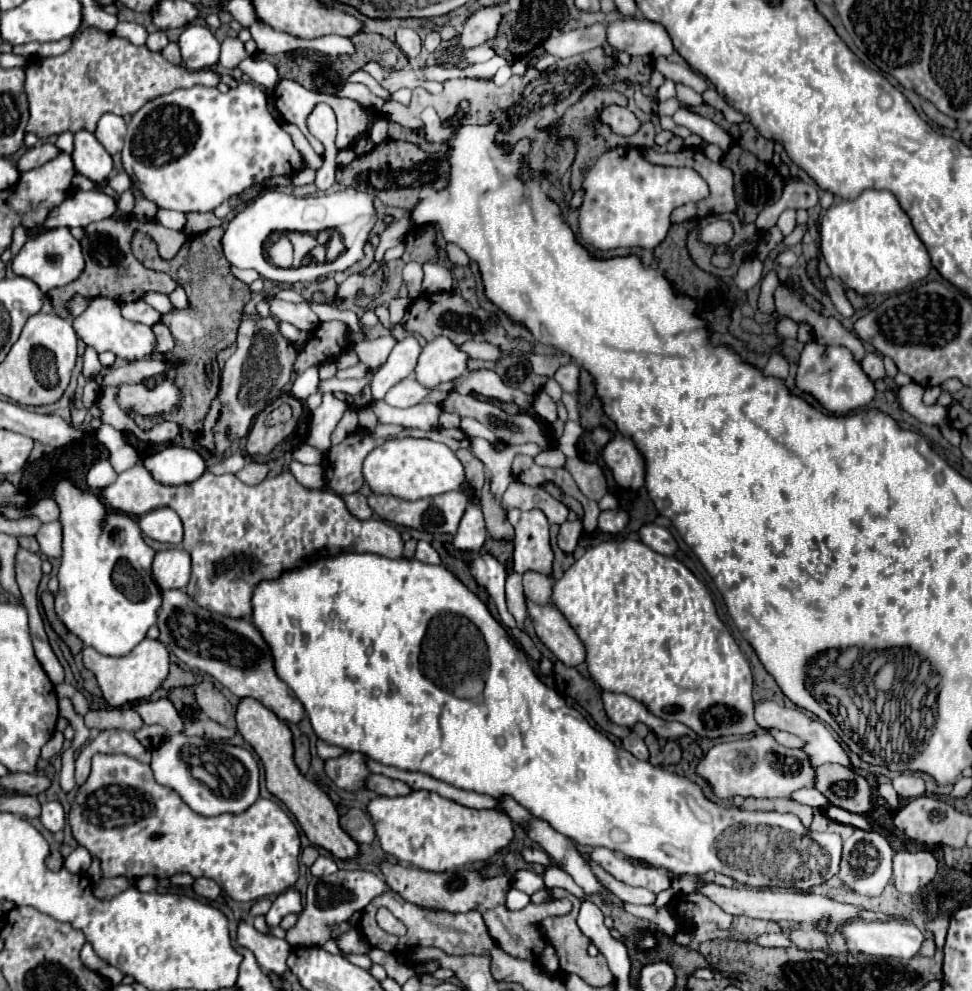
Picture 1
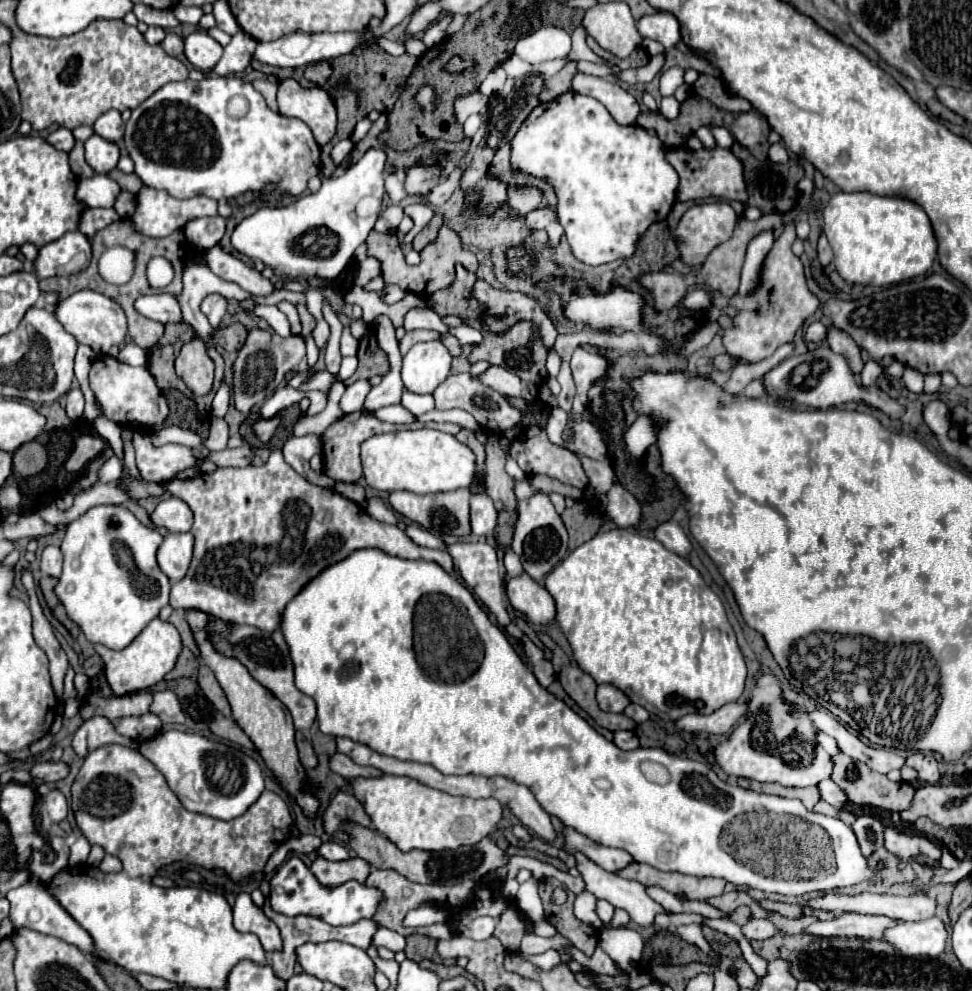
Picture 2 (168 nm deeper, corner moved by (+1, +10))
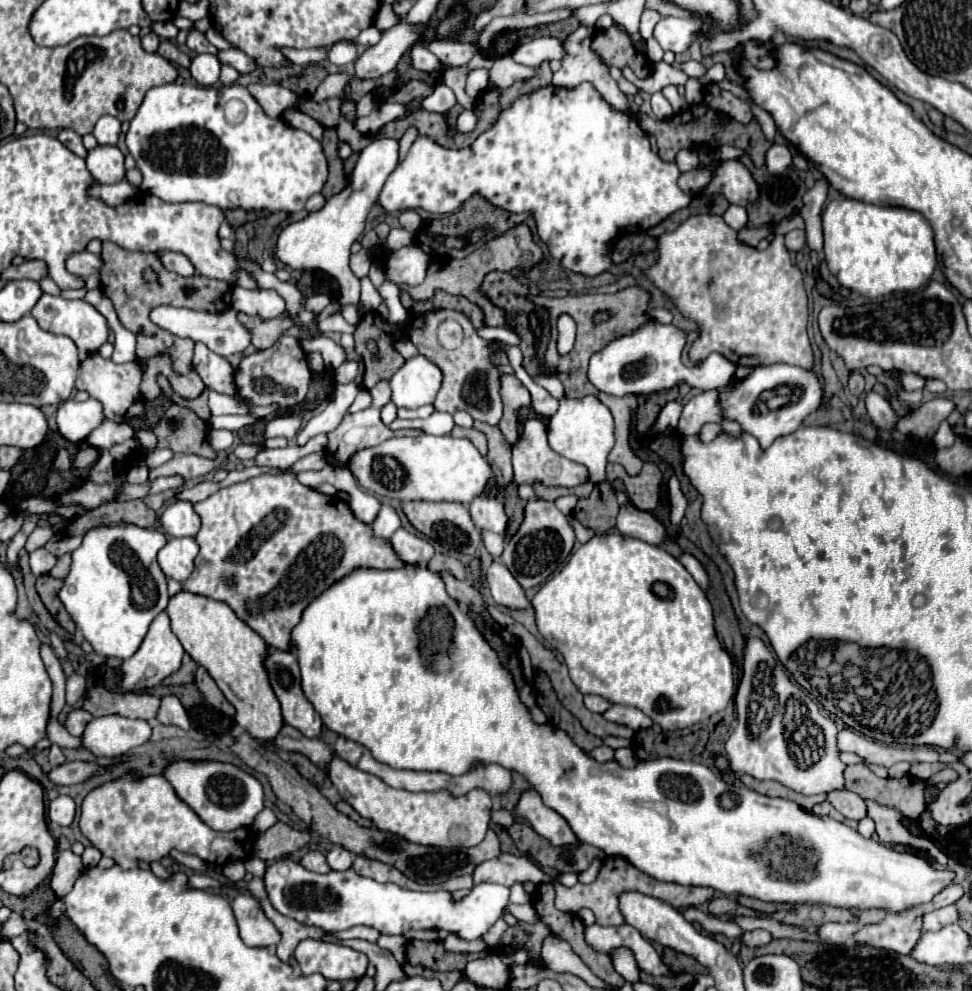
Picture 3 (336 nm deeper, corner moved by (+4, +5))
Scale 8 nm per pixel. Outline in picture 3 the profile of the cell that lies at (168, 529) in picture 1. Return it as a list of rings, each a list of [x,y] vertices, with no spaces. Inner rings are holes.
[[[174,502],[160,514],[160,526],[168,536],[196,536],[200,530],[200,518],[190,502]]]

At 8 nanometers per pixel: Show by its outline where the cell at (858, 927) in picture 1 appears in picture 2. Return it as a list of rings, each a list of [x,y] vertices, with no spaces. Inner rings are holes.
[[[937,917],[919,923],[901,923],[897,929],[885,933],[885,939],[909,957],[939,957],[945,951],[947,937],[947,925]]]

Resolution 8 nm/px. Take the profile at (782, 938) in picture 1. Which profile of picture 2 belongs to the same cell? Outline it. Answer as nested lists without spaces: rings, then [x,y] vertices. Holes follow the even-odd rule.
[[[753,919],[743,927],[747,939],[769,939],[777,933],[777,927],[769,919]]]

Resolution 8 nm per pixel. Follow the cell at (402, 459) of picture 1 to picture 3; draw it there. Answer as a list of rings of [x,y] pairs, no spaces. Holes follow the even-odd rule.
[[[422,434],[418,438],[388,438],[378,446],[358,450],[358,454],[350,458],[348,468],[358,484],[376,496],[398,500],[446,500],[462,504],[480,496],[492,474],[486,458],[478,454],[470,440],[430,434]]]

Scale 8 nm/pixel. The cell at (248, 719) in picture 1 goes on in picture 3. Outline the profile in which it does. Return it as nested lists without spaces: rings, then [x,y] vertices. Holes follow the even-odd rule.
[[[180,592],[170,598],[166,608],[172,630],[182,642],[184,650],[194,662],[204,666],[214,678],[226,700],[236,708],[236,724],[240,724],[258,742],[270,742],[284,726],[280,702],[274,696],[262,660],[266,656],[266,642],[248,628],[224,602]]]

